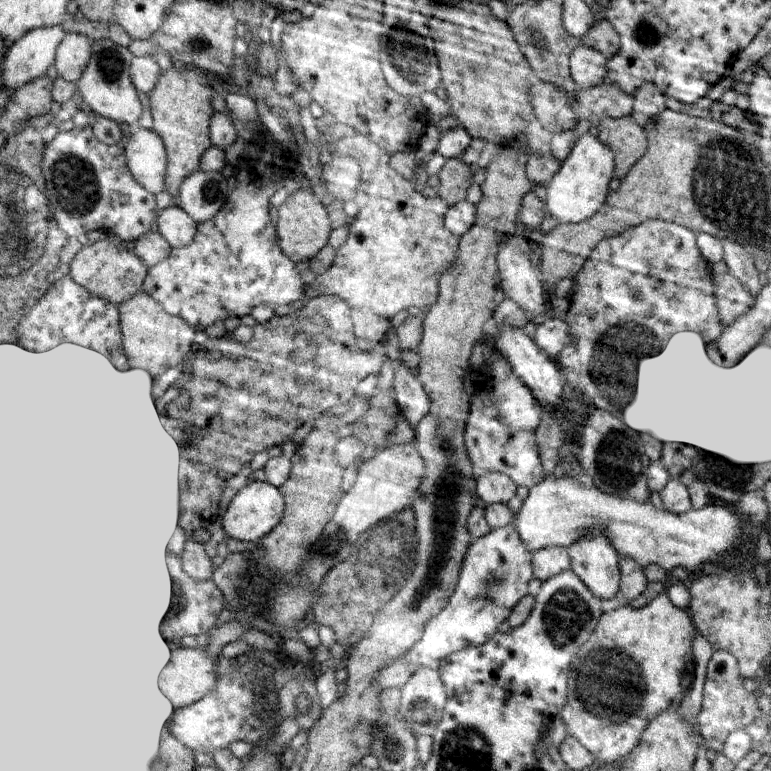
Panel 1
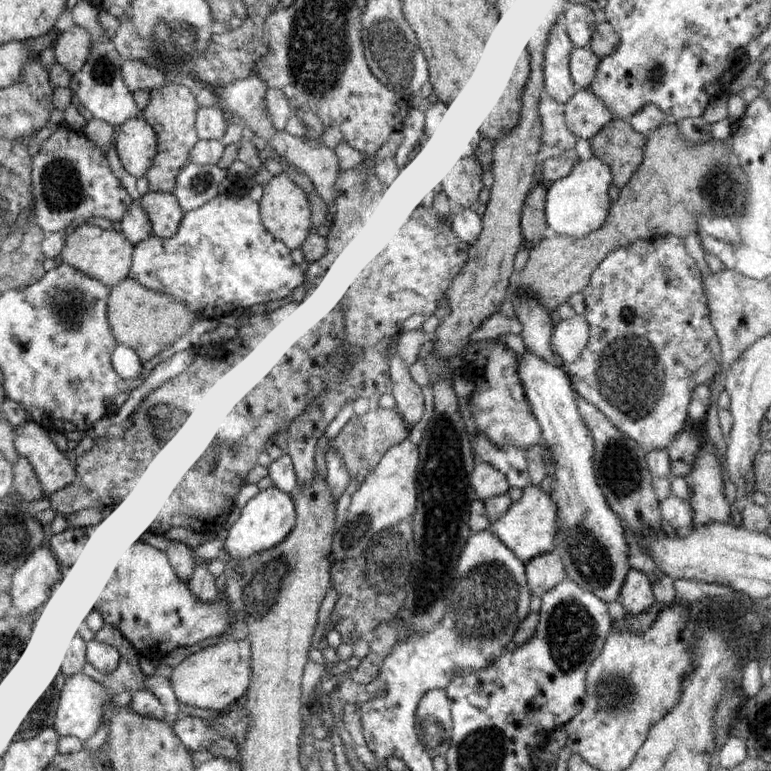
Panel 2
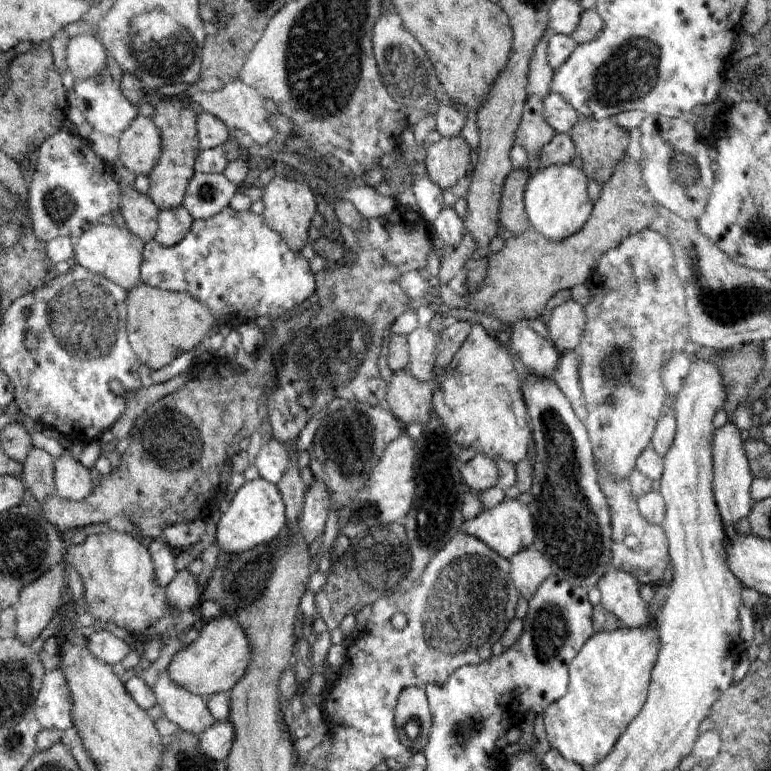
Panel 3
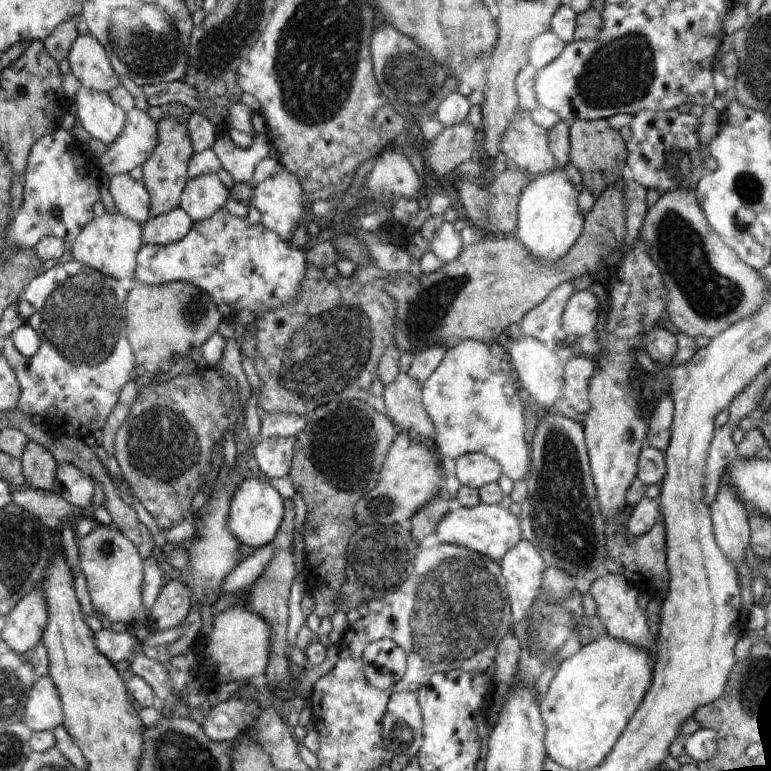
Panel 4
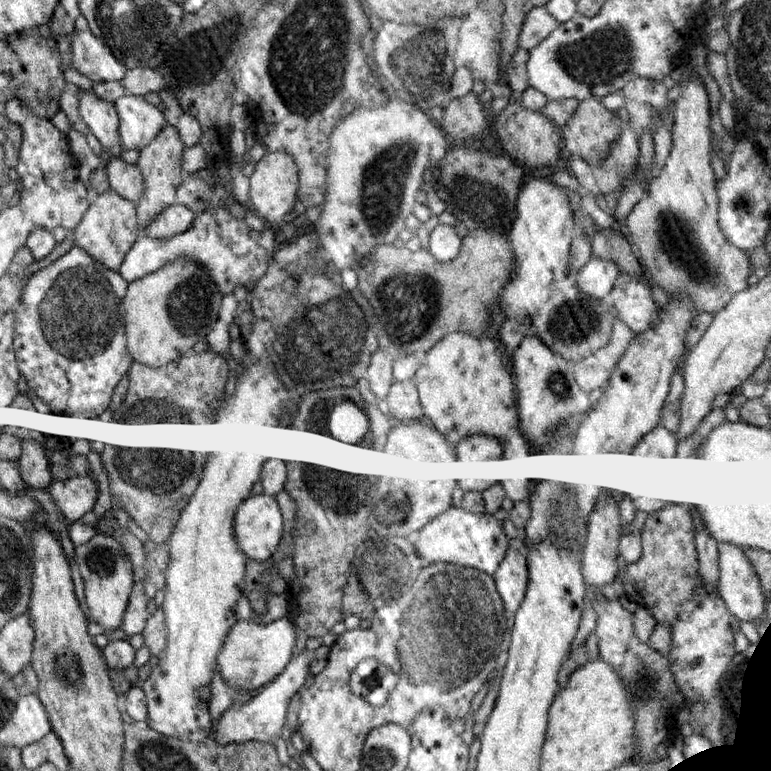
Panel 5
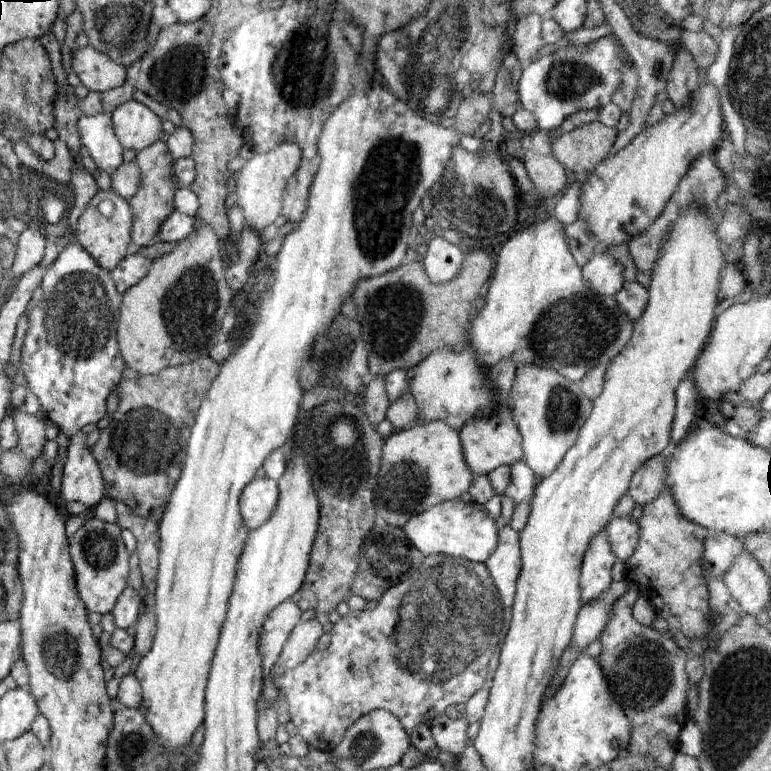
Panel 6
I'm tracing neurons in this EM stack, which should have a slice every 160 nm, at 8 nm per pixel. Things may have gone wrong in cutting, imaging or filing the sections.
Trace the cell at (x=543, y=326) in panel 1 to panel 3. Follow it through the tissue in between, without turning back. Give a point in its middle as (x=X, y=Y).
(x=566, y=324)

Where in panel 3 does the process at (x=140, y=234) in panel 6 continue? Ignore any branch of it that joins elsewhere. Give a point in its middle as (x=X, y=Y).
(x=169, y=182)

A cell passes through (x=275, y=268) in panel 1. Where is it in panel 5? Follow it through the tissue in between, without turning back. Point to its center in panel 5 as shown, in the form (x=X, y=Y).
(x=239, y=258)

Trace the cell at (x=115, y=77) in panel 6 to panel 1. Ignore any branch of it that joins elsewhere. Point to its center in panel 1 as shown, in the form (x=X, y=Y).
(x=75, y=53)

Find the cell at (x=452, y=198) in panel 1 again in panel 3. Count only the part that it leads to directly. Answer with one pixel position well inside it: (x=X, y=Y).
(x=448, y=160)

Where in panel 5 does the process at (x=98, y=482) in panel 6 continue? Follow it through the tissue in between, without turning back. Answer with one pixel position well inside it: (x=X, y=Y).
(x=74, y=498)

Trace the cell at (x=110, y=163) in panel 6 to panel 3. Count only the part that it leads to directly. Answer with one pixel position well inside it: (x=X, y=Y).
(x=104, y=106)

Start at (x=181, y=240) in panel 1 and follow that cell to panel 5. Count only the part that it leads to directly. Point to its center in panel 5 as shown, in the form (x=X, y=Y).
(x=175, y=221)

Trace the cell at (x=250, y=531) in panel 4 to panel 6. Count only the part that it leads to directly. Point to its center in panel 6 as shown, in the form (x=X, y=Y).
(x=257, y=502)

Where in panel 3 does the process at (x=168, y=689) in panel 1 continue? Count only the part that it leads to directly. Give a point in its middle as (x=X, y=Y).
(x=215, y=663)

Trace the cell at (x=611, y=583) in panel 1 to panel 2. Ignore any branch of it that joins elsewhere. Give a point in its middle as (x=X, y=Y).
(x=591, y=541)

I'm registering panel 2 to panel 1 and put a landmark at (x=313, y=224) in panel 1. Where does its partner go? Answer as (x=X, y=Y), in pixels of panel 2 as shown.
(x=303, y=216)

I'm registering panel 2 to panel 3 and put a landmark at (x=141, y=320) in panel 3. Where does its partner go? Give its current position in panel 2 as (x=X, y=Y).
(x=127, y=309)

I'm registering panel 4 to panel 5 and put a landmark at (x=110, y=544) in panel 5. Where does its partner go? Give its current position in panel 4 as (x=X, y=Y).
(x=111, y=532)

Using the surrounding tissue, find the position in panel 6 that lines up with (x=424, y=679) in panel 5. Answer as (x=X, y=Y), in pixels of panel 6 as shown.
(x=425, y=661)

